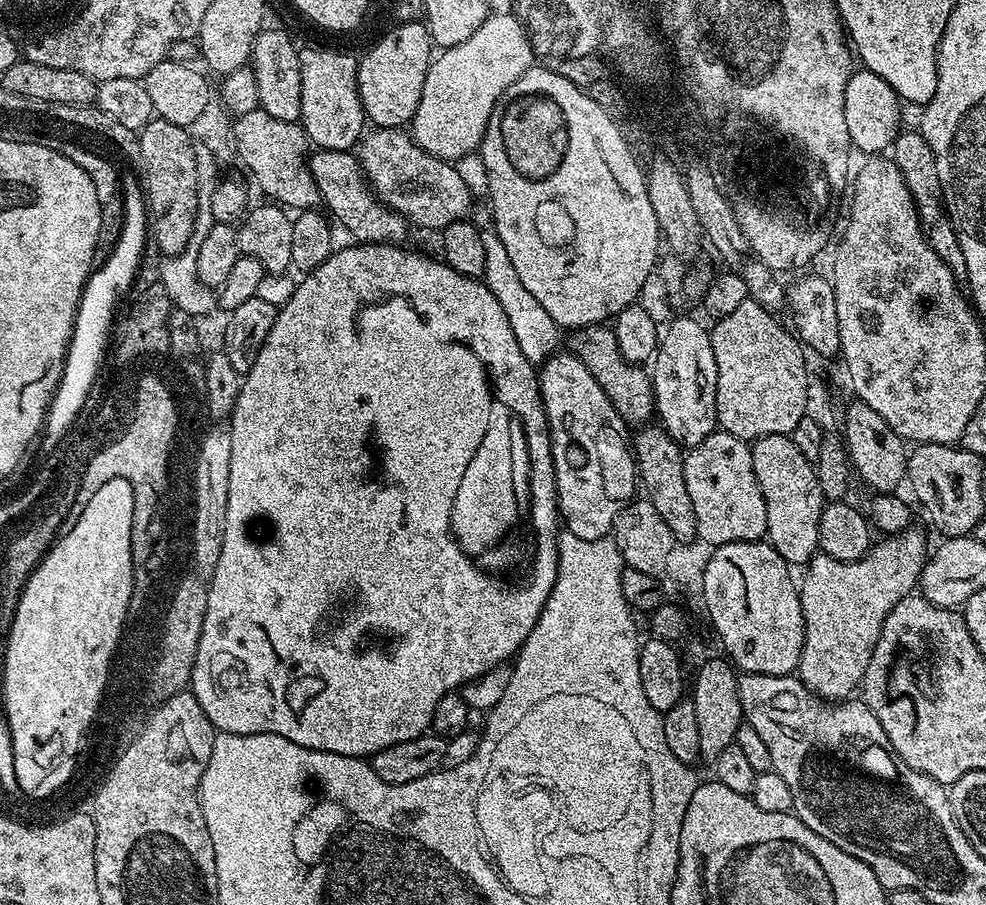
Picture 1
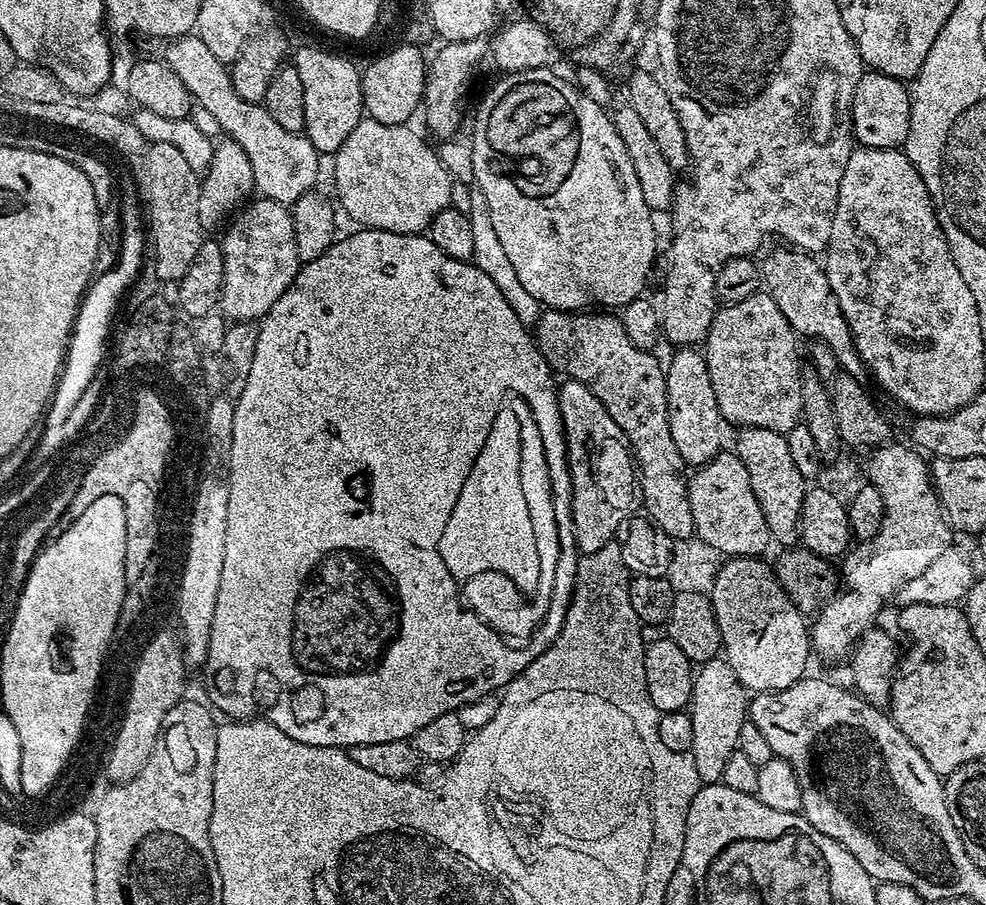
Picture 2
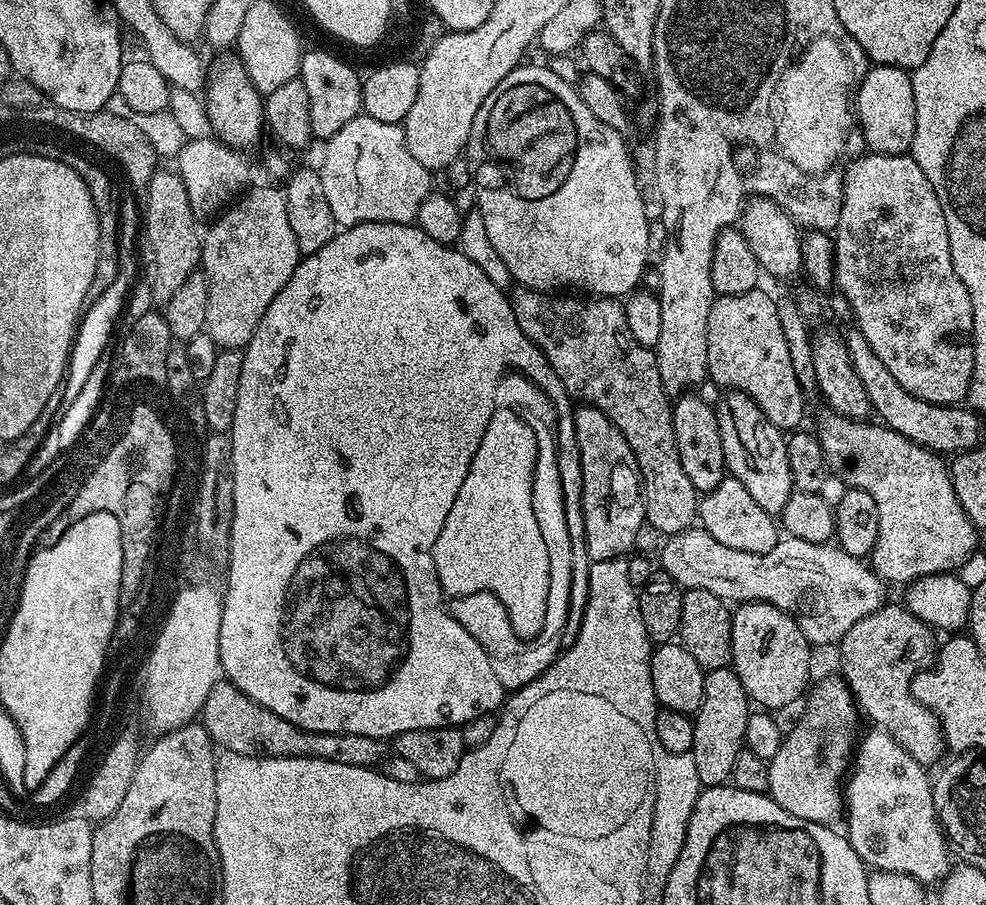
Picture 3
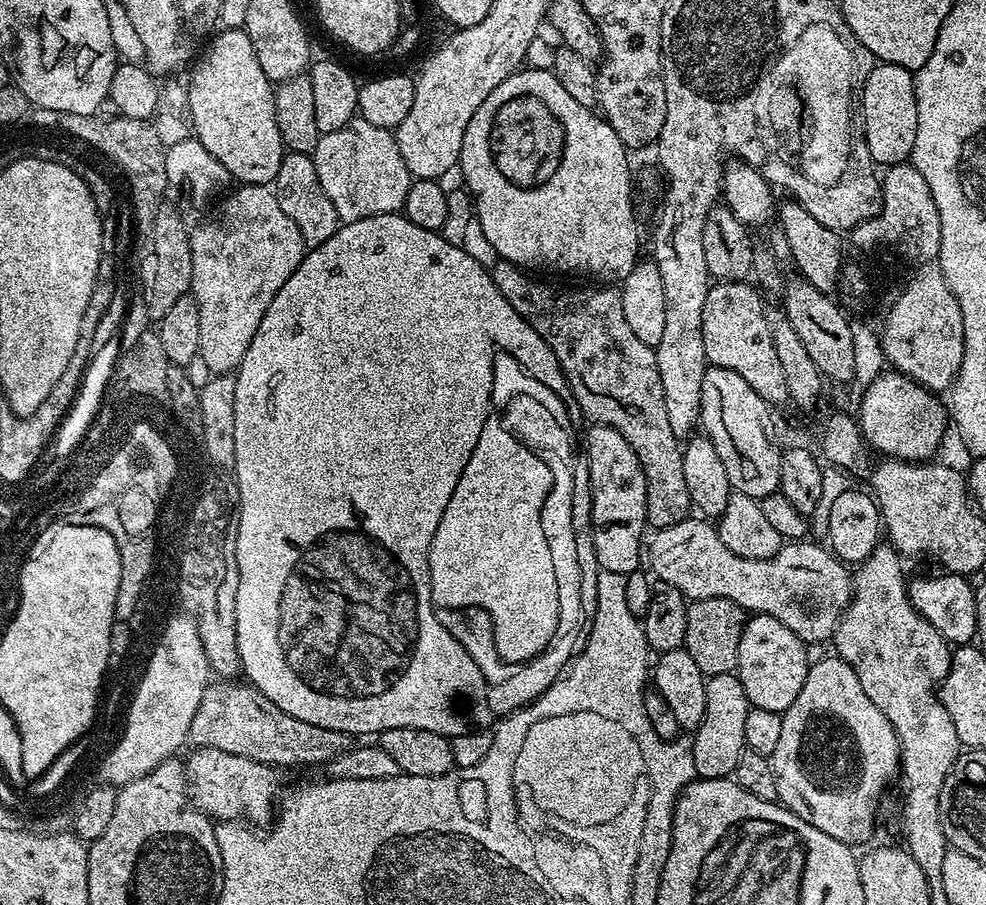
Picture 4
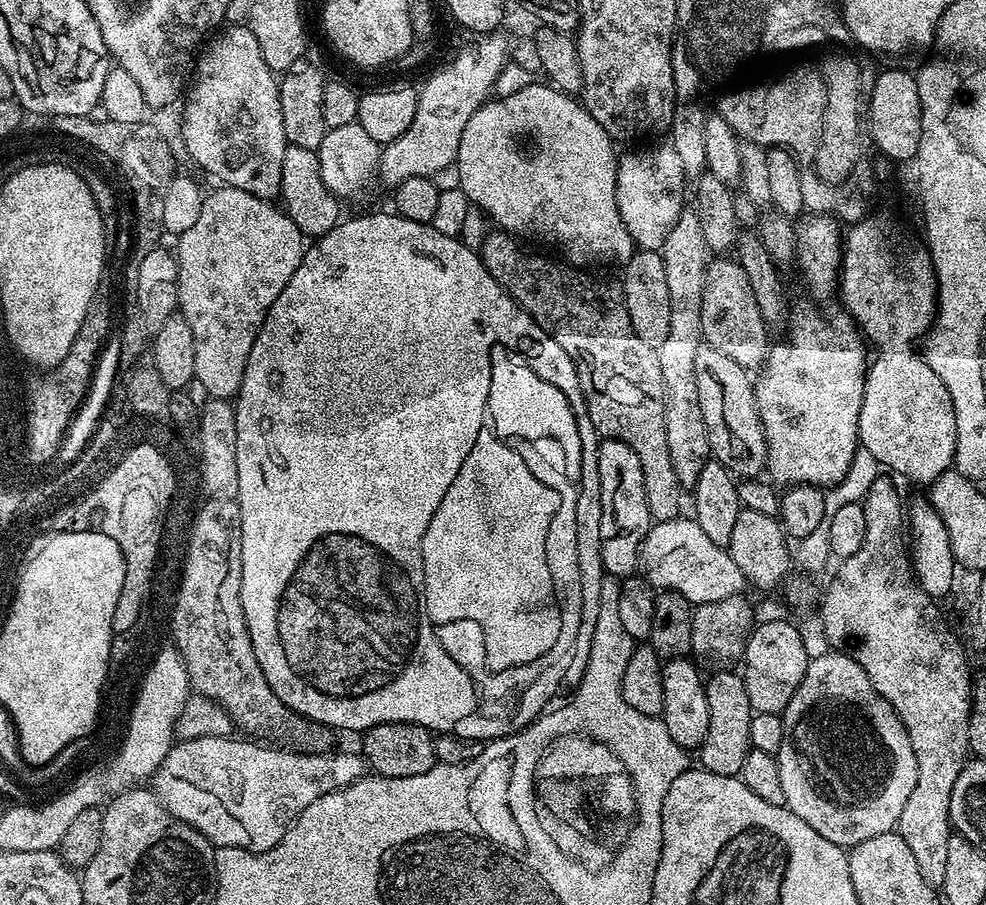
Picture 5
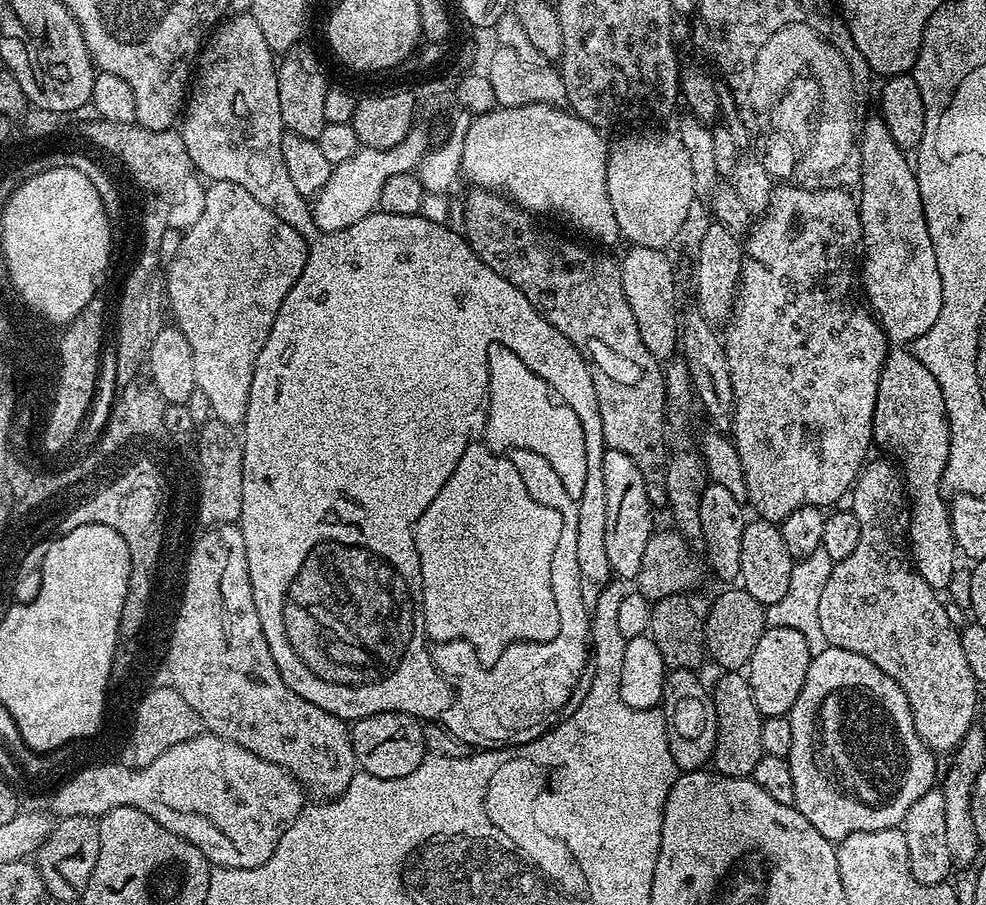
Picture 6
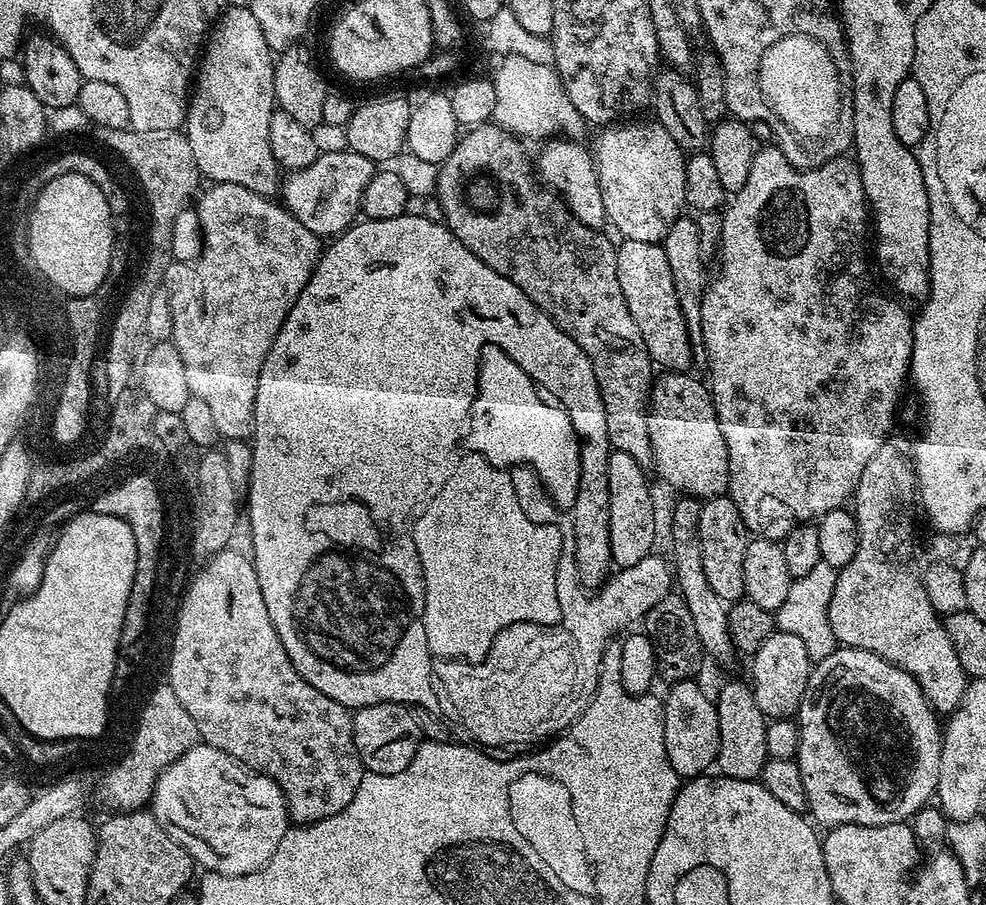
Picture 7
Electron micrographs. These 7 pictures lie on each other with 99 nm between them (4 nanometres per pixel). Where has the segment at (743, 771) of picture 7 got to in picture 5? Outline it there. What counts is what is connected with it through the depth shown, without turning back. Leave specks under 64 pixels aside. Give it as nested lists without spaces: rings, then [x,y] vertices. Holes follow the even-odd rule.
[[[739,671],[714,672],[707,677],[704,689],[706,702],[710,706],[710,726],[706,738],[699,746],[699,767],[705,772],[723,776],[739,776],[742,762],[746,762],[750,742],[750,722],[754,715],[750,694],[746,694],[743,675]]]

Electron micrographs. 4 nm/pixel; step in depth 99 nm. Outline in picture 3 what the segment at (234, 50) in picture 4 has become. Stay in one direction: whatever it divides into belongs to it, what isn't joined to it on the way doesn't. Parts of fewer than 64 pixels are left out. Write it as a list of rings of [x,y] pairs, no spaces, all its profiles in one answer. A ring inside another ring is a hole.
[[[226,58],[211,64],[209,80],[204,92],[204,103],[213,133],[234,149],[247,150],[263,133],[263,99],[249,80],[239,59]]]

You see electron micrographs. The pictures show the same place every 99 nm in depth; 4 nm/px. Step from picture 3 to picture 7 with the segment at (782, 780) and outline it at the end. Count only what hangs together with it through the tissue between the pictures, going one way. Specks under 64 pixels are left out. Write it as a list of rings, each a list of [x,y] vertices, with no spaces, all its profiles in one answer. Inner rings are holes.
[[[837,646],[829,656],[815,661],[806,686],[806,694],[800,703],[798,713],[800,745],[794,757],[798,770],[802,770],[802,786],[806,786],[807,815],[824,830],[837,828],[843,824],[882,826],[883,824],[899,824],[911,821],[912,817],[935,797],[936,787],[938,786],[942,724],[941,721],[936,720],[939,720],[937,713],[933,712],[932,707],[928,705],[928,700],[922,694],[918,681],[906,670],[896,667],[888,660],[883,660],[878,654],[867,652],[861,648]]]

